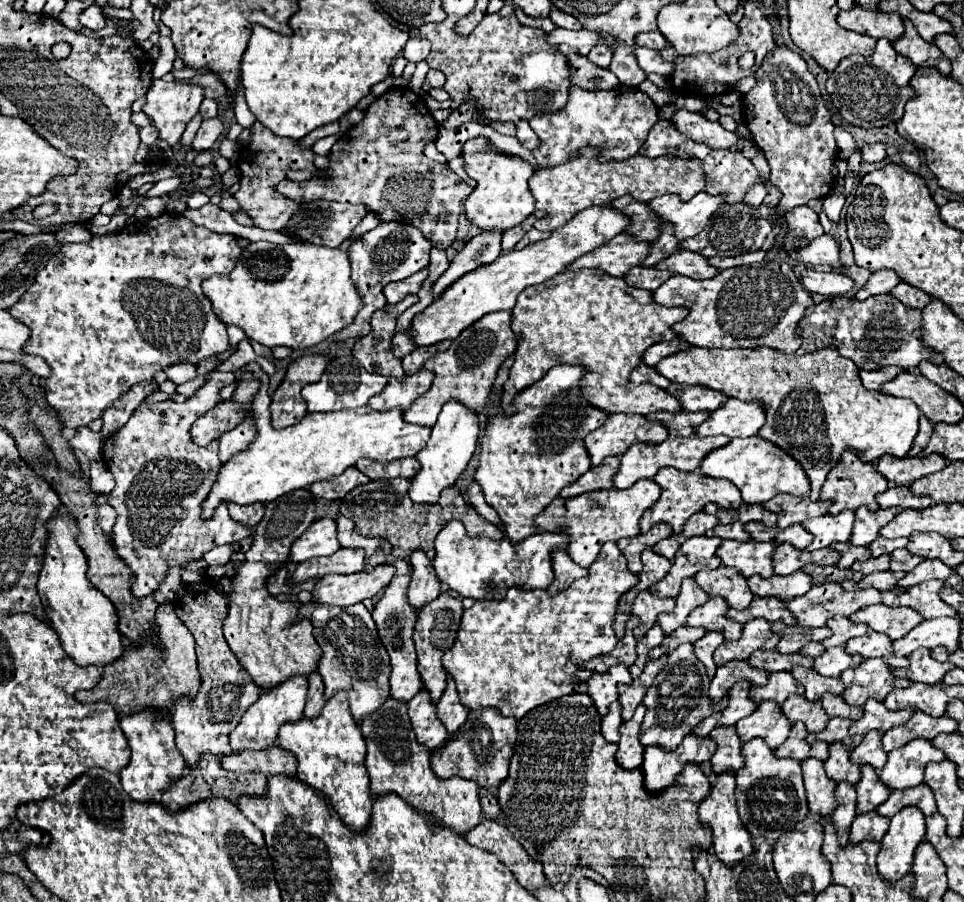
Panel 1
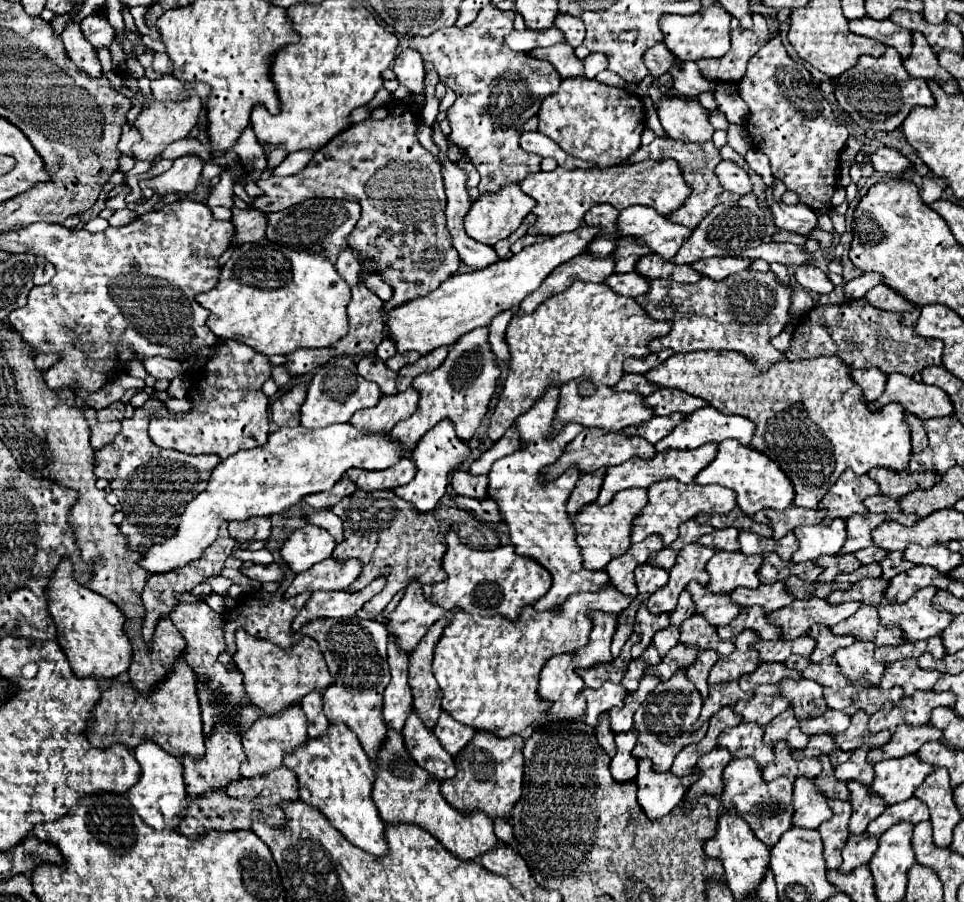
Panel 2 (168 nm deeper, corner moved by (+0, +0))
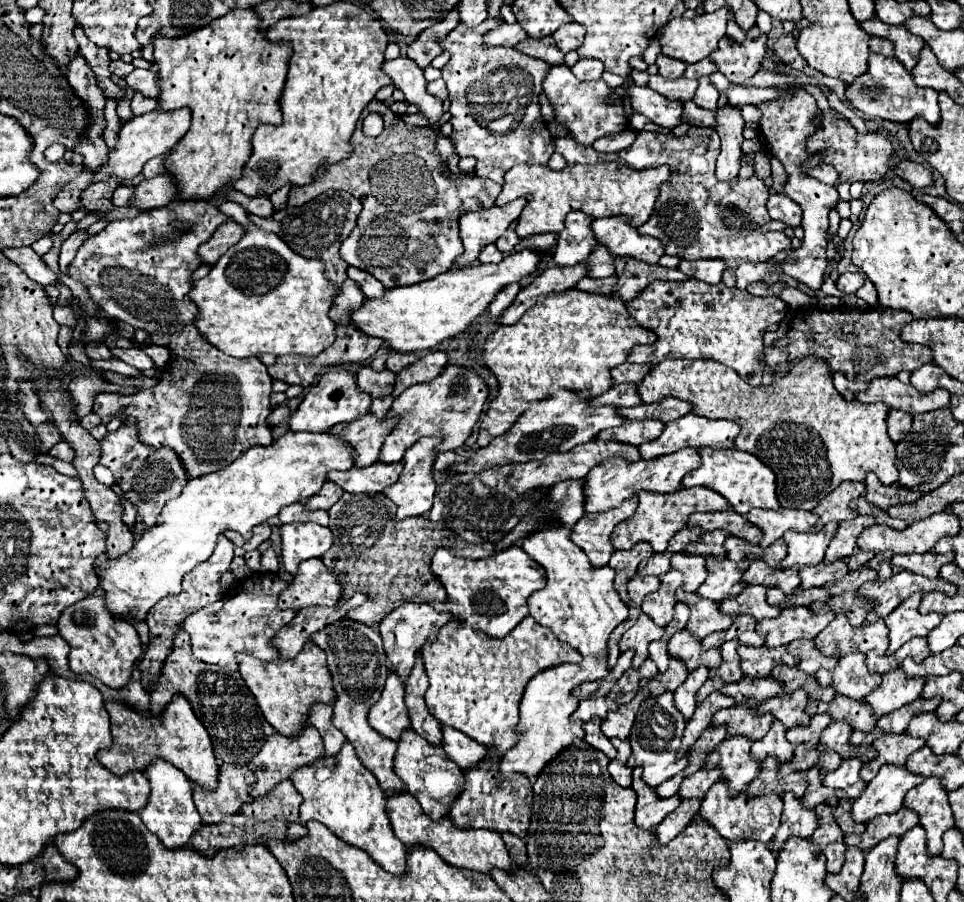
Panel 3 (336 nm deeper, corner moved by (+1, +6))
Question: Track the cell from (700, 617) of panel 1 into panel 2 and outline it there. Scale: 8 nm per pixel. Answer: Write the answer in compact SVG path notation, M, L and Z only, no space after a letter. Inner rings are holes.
M693 615L681 625L679 641L683 645L697 645L699 649L713 649L719 657L729 657L735 649L733 641L721 641L717 637L717 629L711 627L701 615Z

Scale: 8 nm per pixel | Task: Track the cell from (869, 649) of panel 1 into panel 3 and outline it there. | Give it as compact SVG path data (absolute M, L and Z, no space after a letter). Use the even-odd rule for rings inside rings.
M848 653L840 657L836 669L818 669L816 677L824 685L834 685L836 693L848 695L850 699L864 699L882 681L880 673L868 671L864 653Z

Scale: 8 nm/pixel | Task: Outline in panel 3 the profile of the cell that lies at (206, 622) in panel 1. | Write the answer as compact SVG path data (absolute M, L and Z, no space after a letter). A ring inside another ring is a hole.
M220 763L218 785L214 789L204 789L200 785L192 787L192 797L198 813L206 823L222 821L228 813L240 811L244 801L250 801L248 785L256 781L254 771L244 763Z

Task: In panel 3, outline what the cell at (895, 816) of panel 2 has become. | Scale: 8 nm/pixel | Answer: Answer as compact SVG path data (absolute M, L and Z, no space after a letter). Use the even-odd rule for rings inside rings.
M902 807L900 811L896 811L892 815L874 817L872 821L868 821L866 831L862 835L850 833L850 835L844 837L844 841L846 841L846 845L856 845L856 847L868 851L872 845L880 843L888 835L902 837L908 829L918 825L918 819L920 817L916 817L916 811L912 811L908 807Z

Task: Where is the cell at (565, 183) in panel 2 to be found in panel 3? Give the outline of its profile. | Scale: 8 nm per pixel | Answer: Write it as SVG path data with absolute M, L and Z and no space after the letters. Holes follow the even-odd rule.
M612 163L596 165L566 165L560 171L554 171L546 165L516 165L504 175L502 193L496 199L496 205L504 205L520 195L532 195L532 201L524 207L516 233L518 237L528 237L534 233L560 233L564 229L566 215L570 209L580 209L594 219L610 215L630 215L640 227L654 213L654 203L660 195L660 185L670 179L670 167L660 165L652 169L632 169Z

